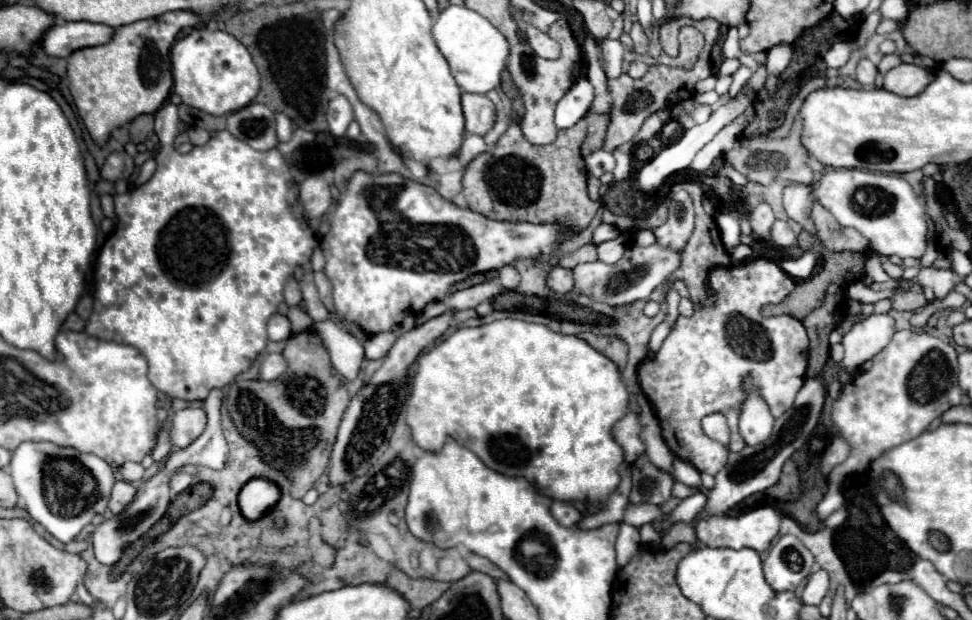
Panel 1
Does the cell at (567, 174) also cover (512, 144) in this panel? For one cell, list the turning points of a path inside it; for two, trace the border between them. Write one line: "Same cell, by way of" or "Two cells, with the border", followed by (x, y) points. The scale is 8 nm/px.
Same cell, by way of (556, 166)

